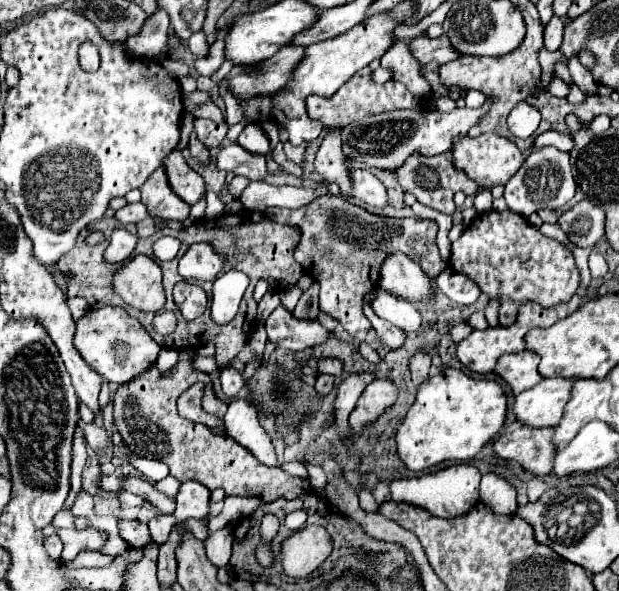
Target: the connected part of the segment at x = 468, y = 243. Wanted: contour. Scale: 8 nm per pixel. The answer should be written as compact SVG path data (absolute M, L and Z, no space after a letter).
M490 210L476 216L464 234L452 242L450 266L478 282L490 300L500 302L498 322L502 326L516 322L522 304L536 302L542 308L552 308L580 292L580 270L574 264L572 252L562 242L540 234L538 228L512 210Z

